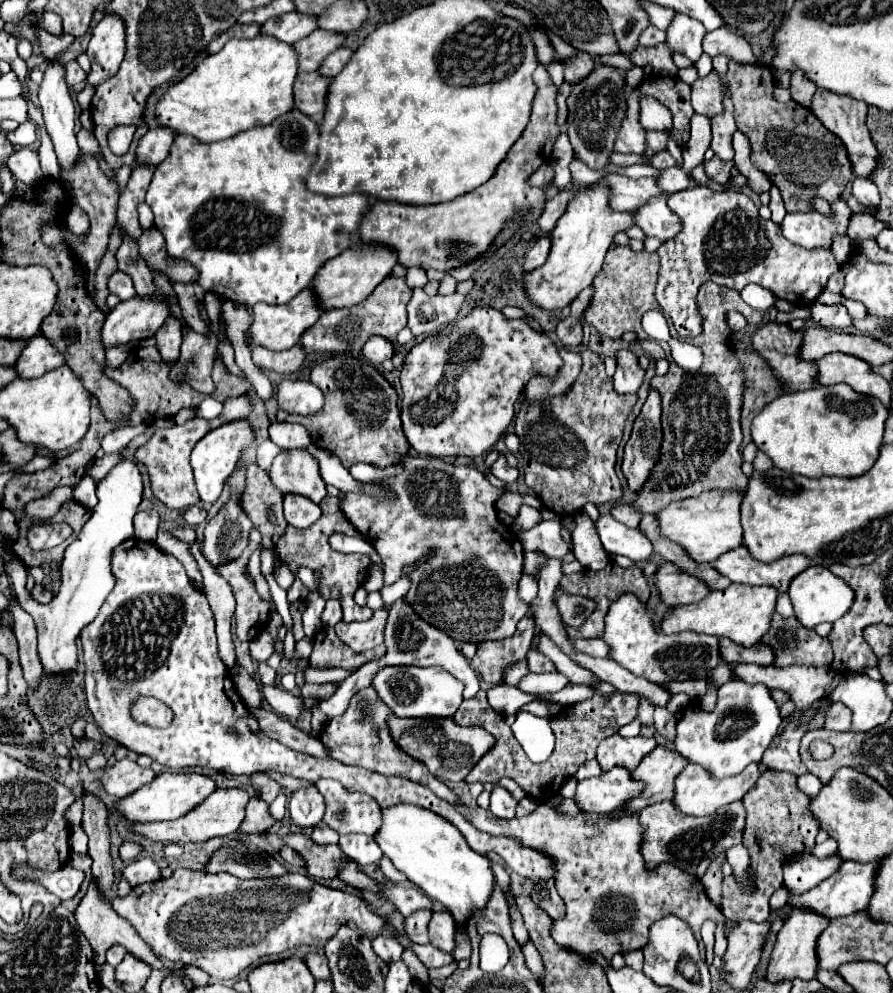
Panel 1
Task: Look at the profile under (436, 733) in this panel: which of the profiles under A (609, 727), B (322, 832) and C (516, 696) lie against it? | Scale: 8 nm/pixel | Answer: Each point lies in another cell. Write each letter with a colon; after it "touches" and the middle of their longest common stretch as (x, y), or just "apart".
A: touches (485, 730)
B: apart
C: apart

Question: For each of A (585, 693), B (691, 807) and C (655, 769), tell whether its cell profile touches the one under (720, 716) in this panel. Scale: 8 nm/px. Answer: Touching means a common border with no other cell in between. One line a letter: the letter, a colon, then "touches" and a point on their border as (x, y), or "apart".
A: apart
B: touches (724, 776)
C: touches (682, 755)

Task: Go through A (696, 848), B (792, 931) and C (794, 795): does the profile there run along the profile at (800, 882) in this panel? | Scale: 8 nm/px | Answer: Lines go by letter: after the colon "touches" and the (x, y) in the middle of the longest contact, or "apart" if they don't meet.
A: apart
B: apart
C: touches (787, 859)

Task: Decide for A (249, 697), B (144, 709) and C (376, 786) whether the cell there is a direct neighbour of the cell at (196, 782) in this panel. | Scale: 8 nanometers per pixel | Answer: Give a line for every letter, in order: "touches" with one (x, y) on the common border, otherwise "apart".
A: apart
B: apart
C: touches (172, 770)

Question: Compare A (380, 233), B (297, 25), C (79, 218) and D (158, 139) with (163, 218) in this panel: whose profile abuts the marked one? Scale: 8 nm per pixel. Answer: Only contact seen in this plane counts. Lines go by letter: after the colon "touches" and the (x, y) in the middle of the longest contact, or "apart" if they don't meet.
A: touches (362, 219)
B: apart
C: apart
D: touches (168, 152)

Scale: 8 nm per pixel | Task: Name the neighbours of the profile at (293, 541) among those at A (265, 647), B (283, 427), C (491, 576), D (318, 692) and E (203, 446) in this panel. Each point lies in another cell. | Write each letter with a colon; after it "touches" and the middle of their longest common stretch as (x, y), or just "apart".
A: apart
B: apart
C: touches (346, 516)
D: apart
E: apart

